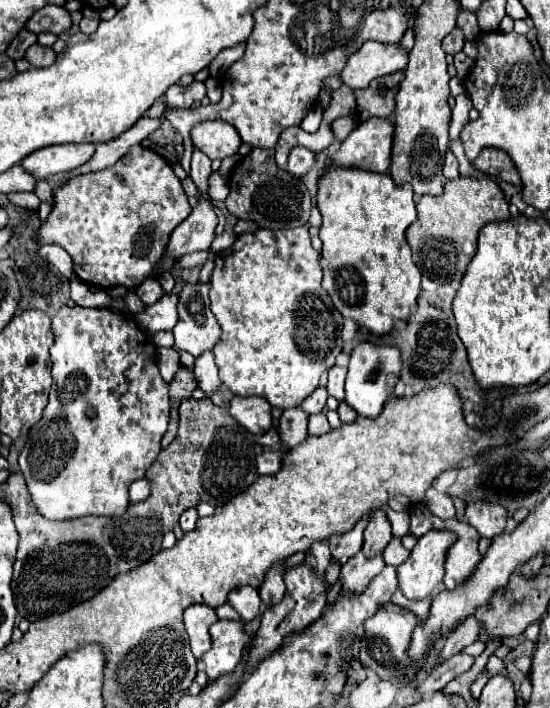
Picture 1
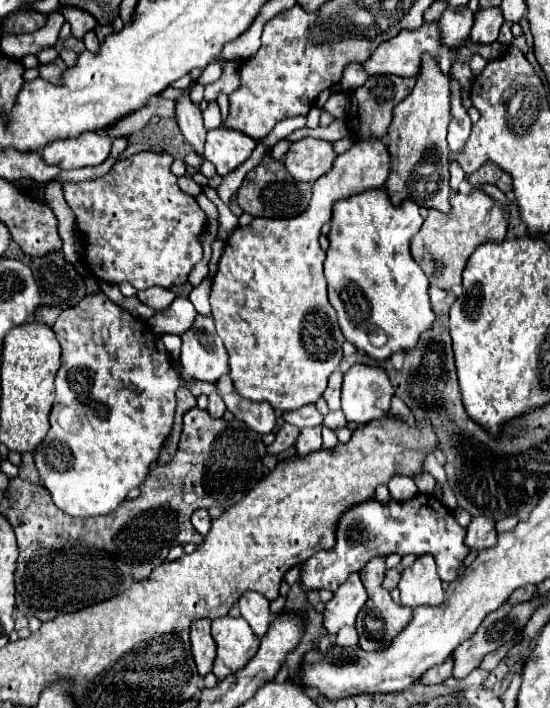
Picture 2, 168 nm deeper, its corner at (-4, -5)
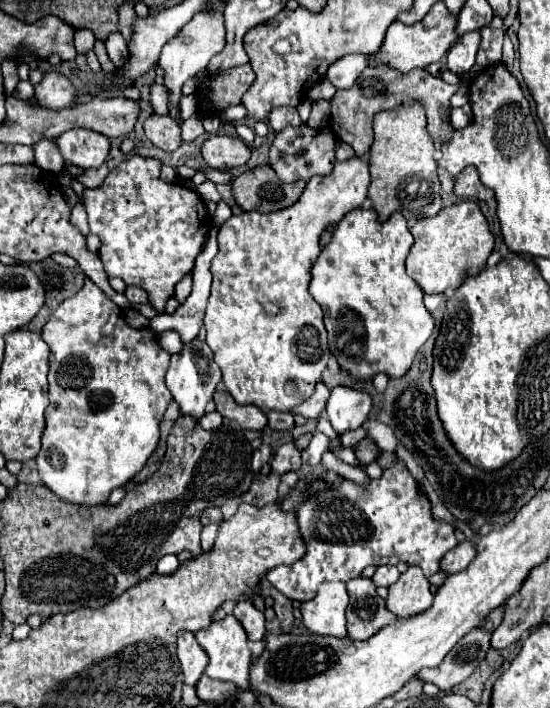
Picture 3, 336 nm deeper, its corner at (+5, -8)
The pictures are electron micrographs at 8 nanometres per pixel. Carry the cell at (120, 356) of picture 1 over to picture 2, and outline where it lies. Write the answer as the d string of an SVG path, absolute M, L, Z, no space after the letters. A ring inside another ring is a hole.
M97 293L97 295L89 295L85 299L81 299L75 307L69 307L65 309L57 323L53 325L53 331L61 343L61 369L57 371L57 377L55 377L55 391L57 391L57 397L55 397L55 405L51 409L51 415L49 415L49 421L51 421L51 429L49 433L45 435L43 443L35 449L35 467L39 471L39 477L41 477L41 483L43 487L47 487L47 491L51 493L53 497L53 503L67 515L71 517L95 517L95 515L109 515L113 513L119 503L127 497L127 493L133 489L133 487L139 487L147 473L149 473L149 467L153 461L157 461L159 457L159 451L167 439L167 435L171 433L171 425L173 425L173 415L175 415L175 391L177 387L181 385L181 379L177 375L177 371L173 369L173 363L171 363L171 355L167 355L167 349L163 347L163 341L161 341L161 335L155 335L149 325L145 321L141 321L139 317L131 315L129 311L121 309L119 305L115 305L113 301L109 301L103 293Z

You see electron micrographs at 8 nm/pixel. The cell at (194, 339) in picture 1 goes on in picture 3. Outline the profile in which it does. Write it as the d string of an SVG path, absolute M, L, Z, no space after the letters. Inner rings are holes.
M194 340L194 342L184 344L182 352L178 352L178 354L172 356L170 368L166 372L166 386L172 392L172 398L178 404L180 412L184 416L192 416L196 420L202 418L204 408L212 400L212 394L216 392L216 386L218 386L220 380L222 380L222 374L220 374L218 364L214 362L214 354L200 340Z

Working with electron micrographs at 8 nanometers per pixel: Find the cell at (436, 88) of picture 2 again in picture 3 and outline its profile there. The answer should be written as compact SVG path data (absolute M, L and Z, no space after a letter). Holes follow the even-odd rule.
M404 104L398 110L378 112L374 116L374 142L368 154L368 166L368 198L372 200L372 208L380 222L386 222L394 212L400 212L408 218L408 226L412 226L414 222L426 216L436 216L442 210L434 142L426 130L426 116L420 104Z

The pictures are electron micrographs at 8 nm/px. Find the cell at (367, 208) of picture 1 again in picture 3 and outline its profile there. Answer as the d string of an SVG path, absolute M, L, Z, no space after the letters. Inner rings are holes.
M356 208L336 226L332 242L322 250L318 262L312 268L310 294L324 310L330 352L338 360L340 368L348 370L352 380L368 380L376 374L402 378L402 374L410 370L416 352L434 330L434 318L424 306L424 292L404 270L404 260L410 246L412 234L406 226L406 218L400 212L392 214L388 222L380 224L372 208Z

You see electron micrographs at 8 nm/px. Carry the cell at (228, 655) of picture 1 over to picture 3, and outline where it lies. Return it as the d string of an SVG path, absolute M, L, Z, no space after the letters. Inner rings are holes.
M226 616L224 620L212 622L206 630L198 630L196 634L196 642L202 646L202 650L208 654L210 662L206 666L206 676L214 678L214 680L226 680L226 682L234 682L238 686L248 686L248 670L250 670L250 648L248 648L248 638L246 632L242 628L242 624L234 618L234 616Z

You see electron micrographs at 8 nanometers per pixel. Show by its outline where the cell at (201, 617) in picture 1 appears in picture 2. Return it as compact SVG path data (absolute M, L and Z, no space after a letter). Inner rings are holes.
M197 619L191 625L191 651L199 675L207 675L215 659L215 641L211 637L211 621Z

